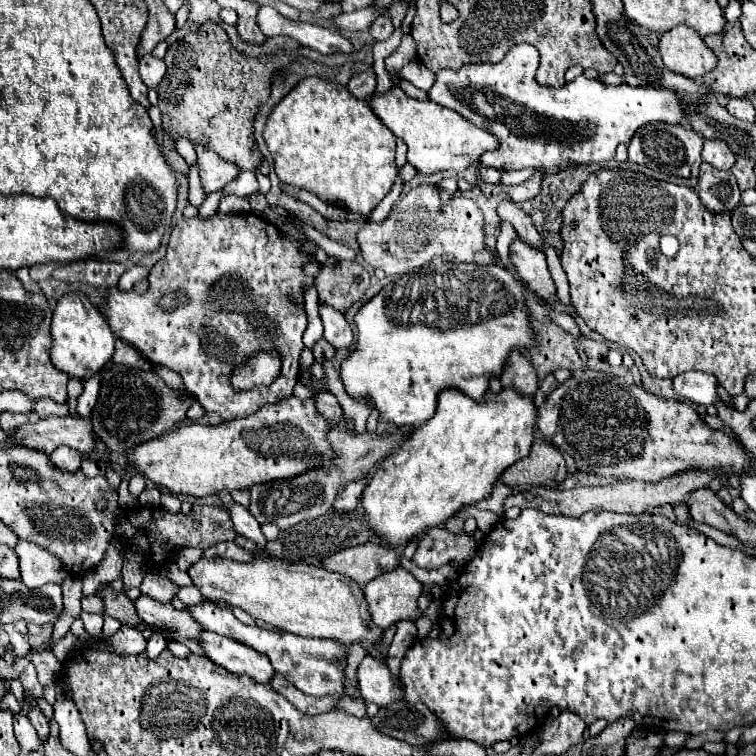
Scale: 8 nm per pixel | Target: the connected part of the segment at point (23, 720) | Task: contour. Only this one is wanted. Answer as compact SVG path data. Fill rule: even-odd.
M25 714L15 716L15 738L21 744L23 752L31 752L31 750L37 750L41 746L41 740Z

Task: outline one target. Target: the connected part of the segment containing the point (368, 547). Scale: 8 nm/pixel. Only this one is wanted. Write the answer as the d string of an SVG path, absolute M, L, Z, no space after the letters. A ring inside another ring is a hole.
M373 542L345 548L323 560L323 568L339 574L347 574L351 580L365 586L371 578L399 568L399 554L395 550L379 550Z

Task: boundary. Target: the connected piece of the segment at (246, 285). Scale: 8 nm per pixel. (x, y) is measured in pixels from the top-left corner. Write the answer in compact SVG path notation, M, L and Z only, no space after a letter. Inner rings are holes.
M217 212L211 218L199 218L199 216L197 218L187 218L187 220L181 220L173 228L171 240L169 240L169 246L167 246L167 256L163 260L159 260L151 268L151 272L149 272L149 290L143 292L143 294L137 294L135 290L121 292L117 288L111 288L109 290L109 304L103 310L103 314L105 314L105 318L109 318L111 330L115 332L117 338L129 342L133 348L137 348L141 354L145 354L153 364L167 366L171 370L181 372L181 378L185 382L187 392L205 408L205 412L215 412L215 414L221 416L221 420L247 418L249 414L255 414L265 404L275 404L279 400L289 398L293 386L299 382L299 352L303 350L303 340L301 338L303 338L303 332L307 328L307 314L305 314L305 308L303 308L303 292L305 292L305 288L315 286L315 276L303 274L303 266L309 264L309 262L313 262L313 256L309 252L305 252L303 246L295 238L285 236L277 226L269 224L265 218L259 218L253 212L239 212L239 214L221 214L221 212ZM257 350L263 350L263 352L277 350L279 352L279 356L281 356L281 372L279 372L279 376L269 386L253 386L249 390L235 390L231 386L233 370L237 370L243 364L247 364L249 356L253 352L257 352Z

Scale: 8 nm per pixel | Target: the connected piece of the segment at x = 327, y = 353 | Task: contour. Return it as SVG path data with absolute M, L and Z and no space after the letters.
M319 340L319 342L313 346L313 356L315 356L315 362L333 360L333 356L335 356L335 348L333 348L327 340Z

